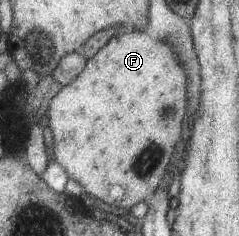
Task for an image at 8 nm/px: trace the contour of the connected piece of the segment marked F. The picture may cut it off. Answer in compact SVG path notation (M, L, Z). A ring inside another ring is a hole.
M133 30L111 38L87 68L57 92L46 110L54 138L55 159L68 176L79 182L90 197L126 210L145 201L163 182L171 156L181 140L183 114L187 108L185 70L177 64L169 46L151 36L153 38Z

